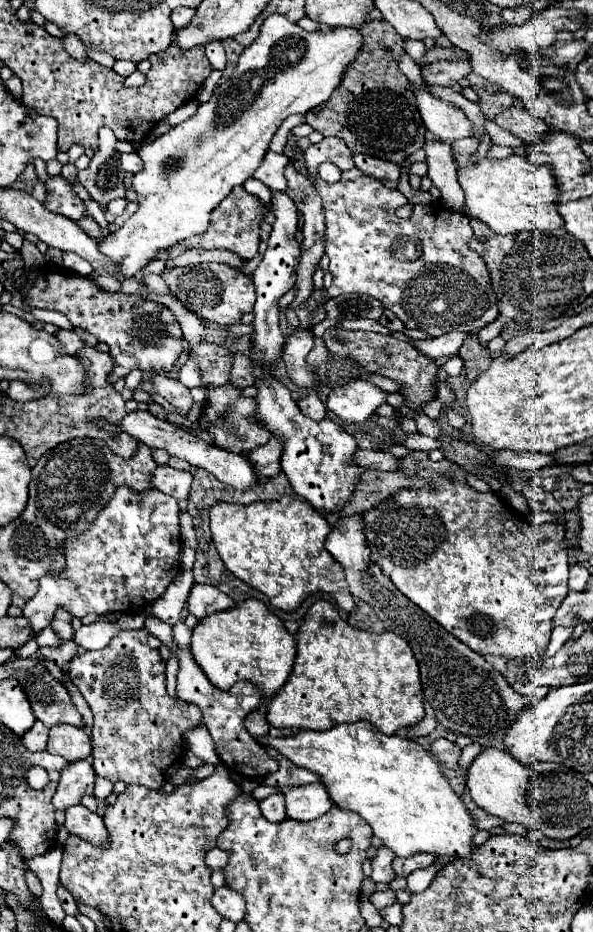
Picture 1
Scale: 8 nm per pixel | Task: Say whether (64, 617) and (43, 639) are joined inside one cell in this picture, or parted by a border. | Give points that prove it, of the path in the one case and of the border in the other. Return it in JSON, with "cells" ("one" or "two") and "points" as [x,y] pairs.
{"cells":"two","points":[[50,625],[52,627],[52,630],[56,632],[56,634],[65,641]]}

